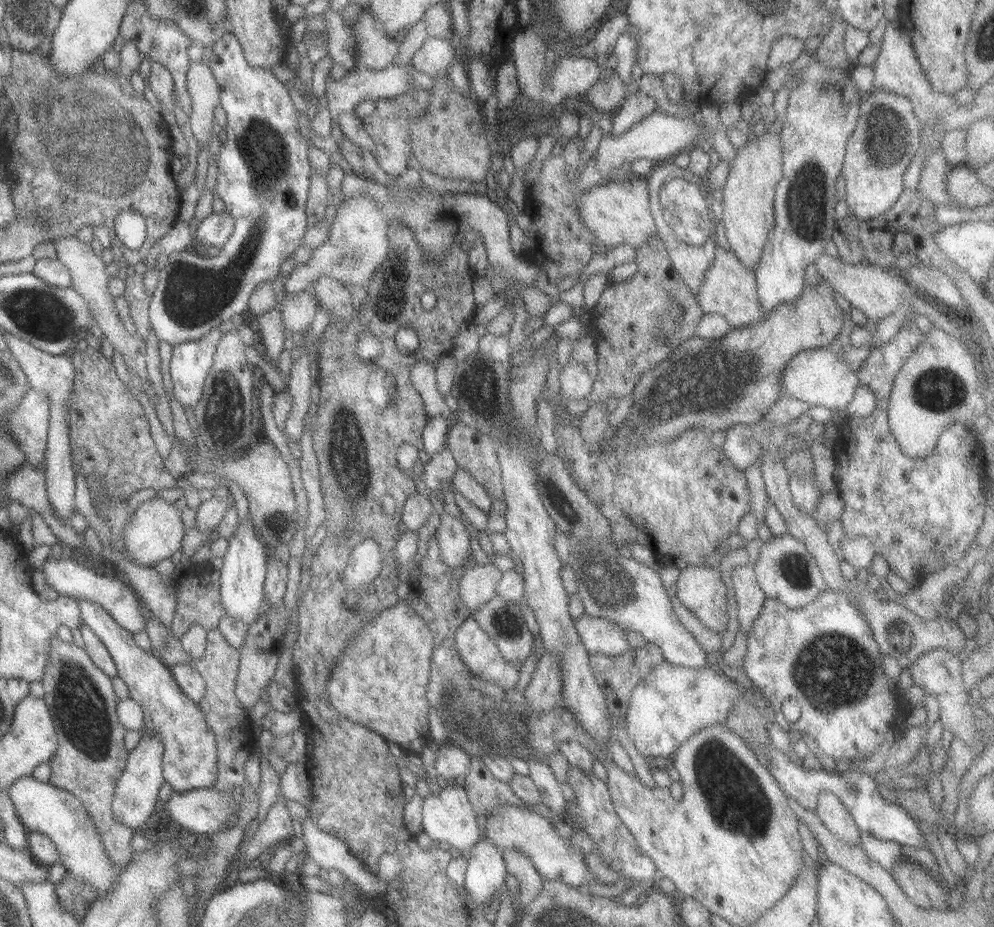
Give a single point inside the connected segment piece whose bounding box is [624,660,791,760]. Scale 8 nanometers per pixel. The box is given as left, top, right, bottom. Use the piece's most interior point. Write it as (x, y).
(670, 703)

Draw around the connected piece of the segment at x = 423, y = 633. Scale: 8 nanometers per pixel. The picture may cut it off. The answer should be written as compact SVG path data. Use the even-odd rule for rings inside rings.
M397 600L393 606L380 610L370 621L367 621L359 630L355 633L343 647L343 650L338 654L334 667L331 669L329 680L327 680L327 686L325 686L325 693L327 694L327 700L330 705L336 710L336 713L351 722L355 722L372 730L375 734L384 738L385 742L393 742L397 744L401 751L409 753L411 756L416 757L423 747L427 746L431 742L431 738L428 733L428 700L425 695L425 686L427 685L427 679L430 677L430 658L432 657L433 645L435 644L435 638L433 633L429 630L426 622L405 602Z

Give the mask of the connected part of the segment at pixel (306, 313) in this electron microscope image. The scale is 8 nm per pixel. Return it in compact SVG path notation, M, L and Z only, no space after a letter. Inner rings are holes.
M309 289L288 294L282 298L278 308L281 326L289 332L303 334L312 325L316 309L315 297Z

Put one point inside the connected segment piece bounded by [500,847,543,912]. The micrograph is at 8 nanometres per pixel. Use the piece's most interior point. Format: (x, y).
(516, 864)

